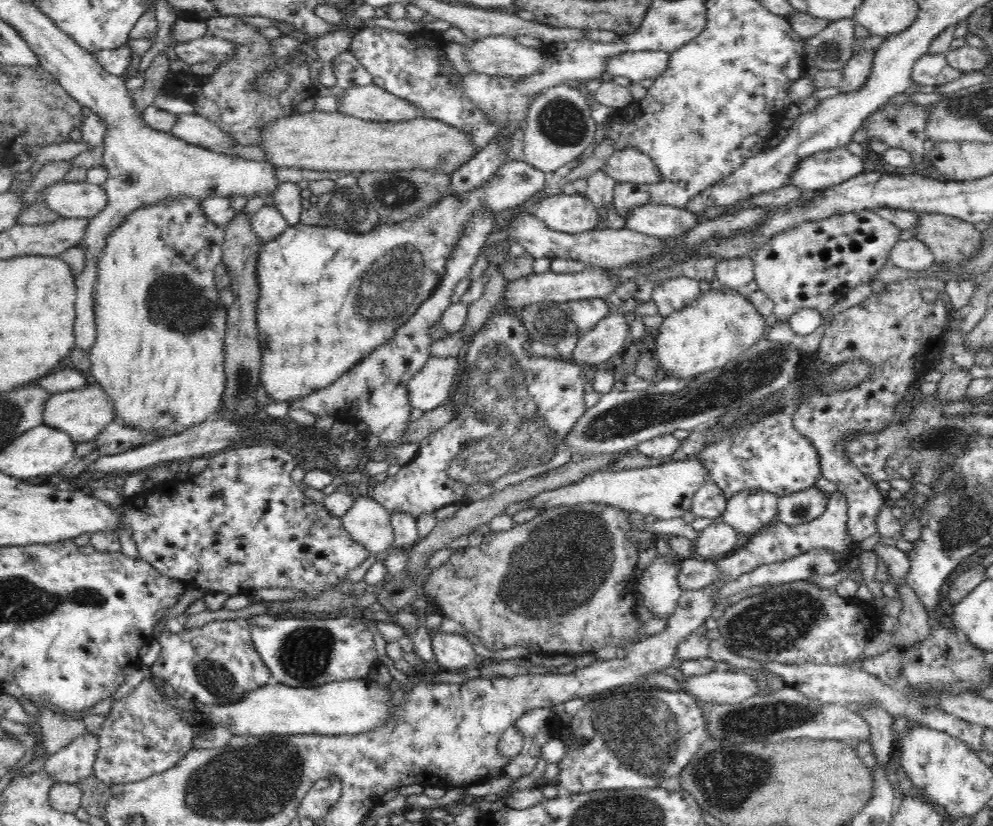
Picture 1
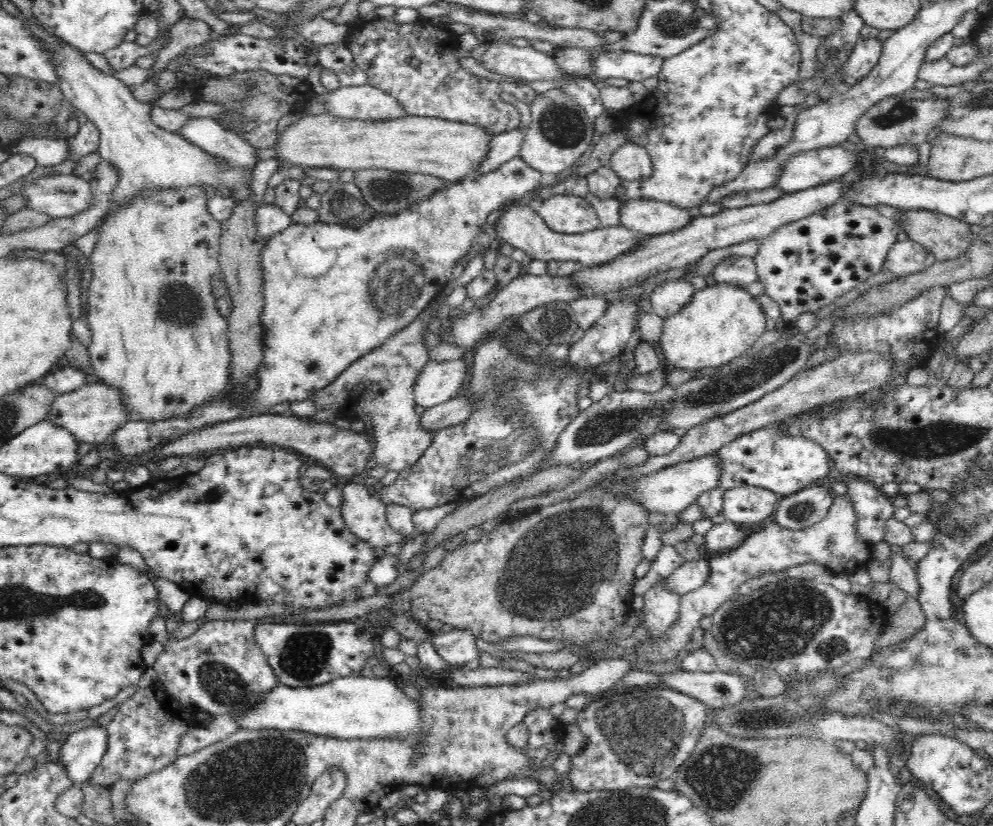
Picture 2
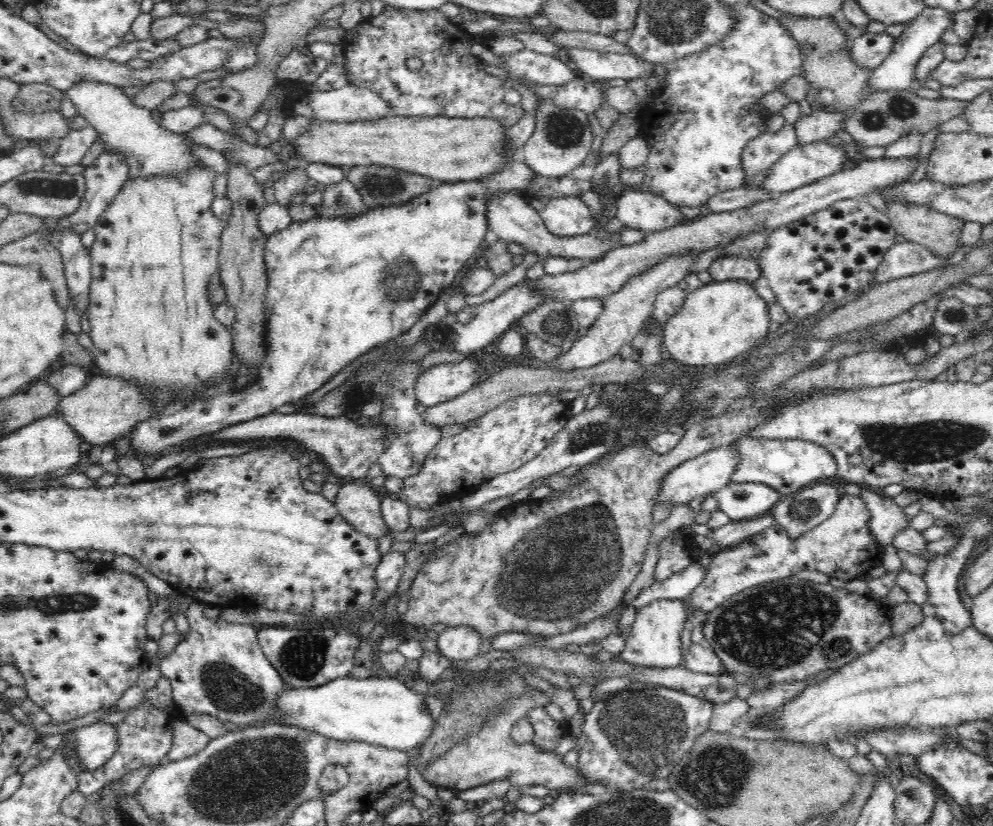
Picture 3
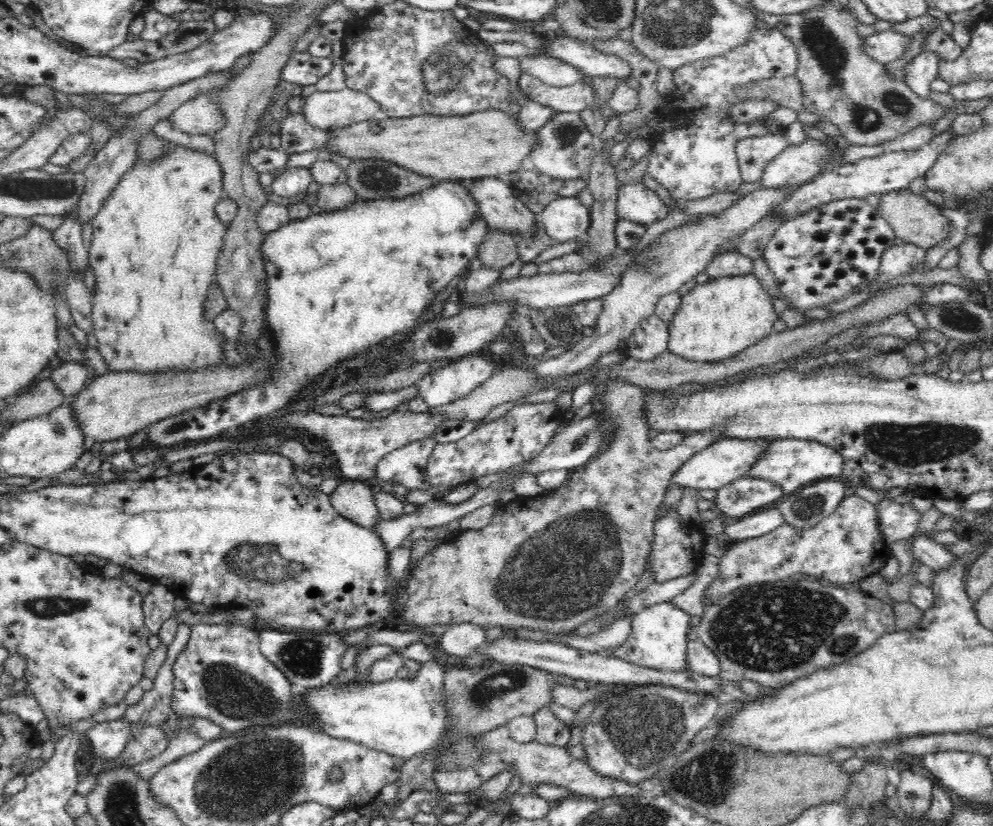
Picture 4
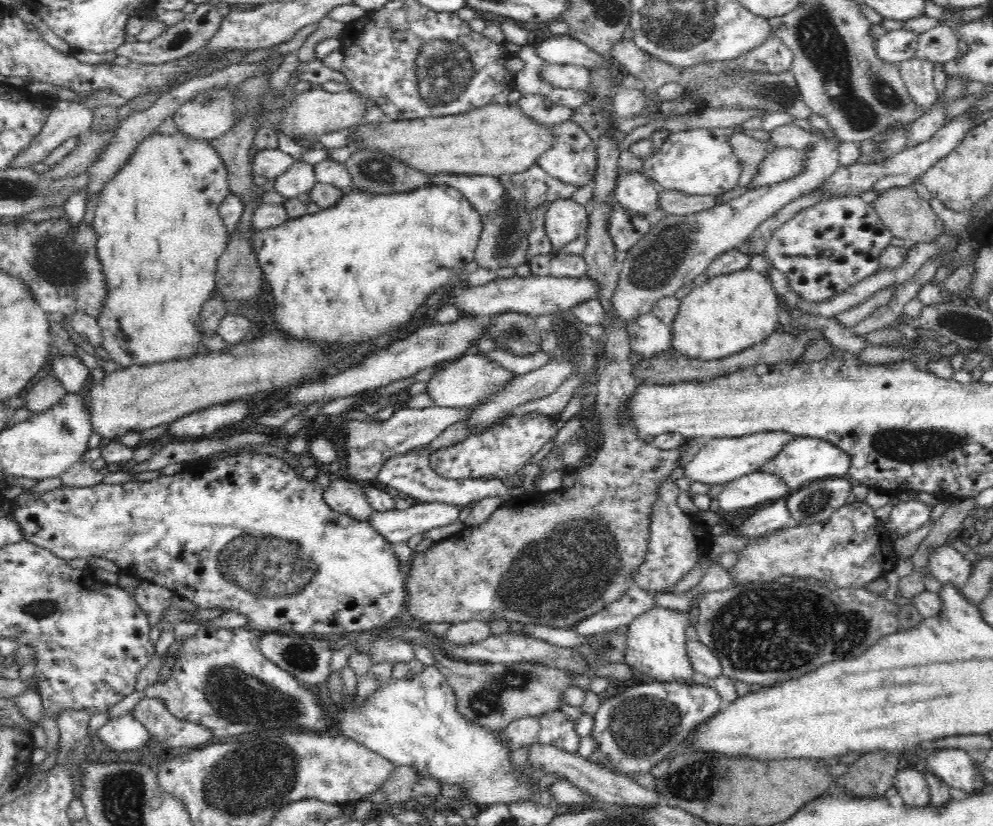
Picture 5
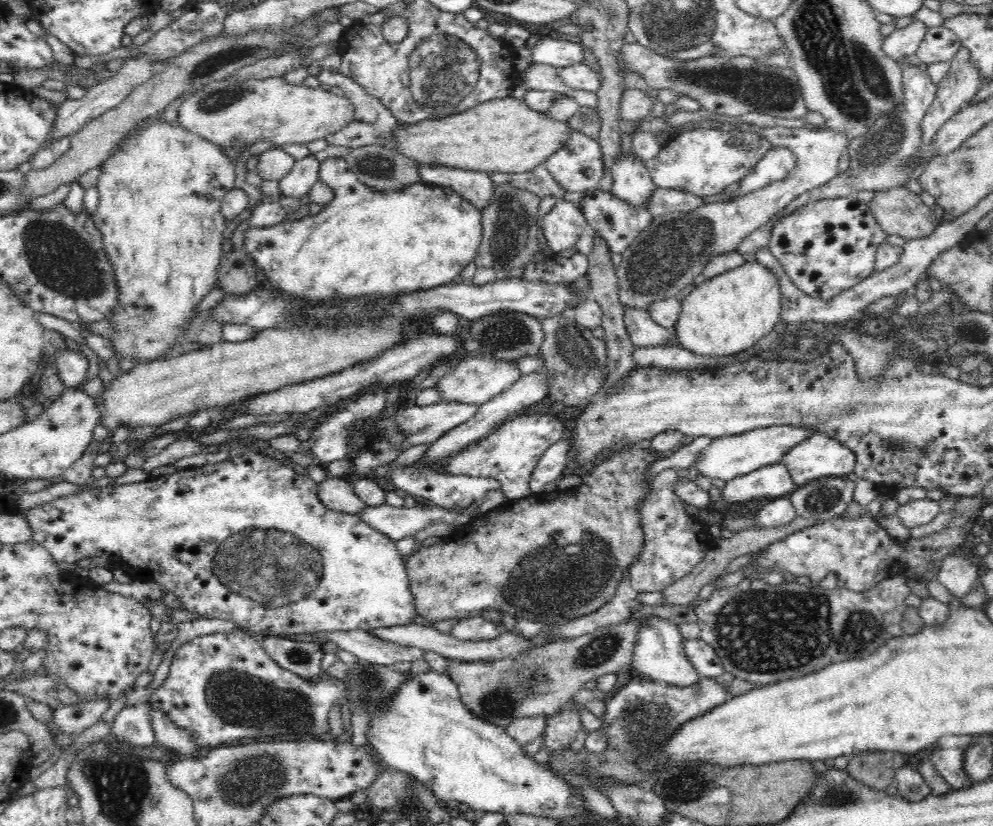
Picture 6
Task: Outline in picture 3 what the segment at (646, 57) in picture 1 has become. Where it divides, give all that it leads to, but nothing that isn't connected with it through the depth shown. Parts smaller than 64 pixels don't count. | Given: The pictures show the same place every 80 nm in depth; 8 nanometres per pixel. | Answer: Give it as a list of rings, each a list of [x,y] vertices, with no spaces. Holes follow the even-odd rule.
[[[566,47],[566,52],[570,61],[578,67],[578,71],[583,73],[583,77],[596,80],[597,83],[612,78],[627,81],[644,78],[654,74],[656,67],[653,63],[631,54],[601,53],[597,50],[570,47]]]

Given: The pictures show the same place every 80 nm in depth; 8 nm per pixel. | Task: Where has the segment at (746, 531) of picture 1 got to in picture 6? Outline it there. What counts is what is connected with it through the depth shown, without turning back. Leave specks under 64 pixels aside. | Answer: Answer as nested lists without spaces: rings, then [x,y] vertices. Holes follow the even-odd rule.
[[[778,461],[726,481],[722,498],[733,504],[766,497],[773,500],[789,496],[797,487],[790,477],[788,467],[782,461]]]

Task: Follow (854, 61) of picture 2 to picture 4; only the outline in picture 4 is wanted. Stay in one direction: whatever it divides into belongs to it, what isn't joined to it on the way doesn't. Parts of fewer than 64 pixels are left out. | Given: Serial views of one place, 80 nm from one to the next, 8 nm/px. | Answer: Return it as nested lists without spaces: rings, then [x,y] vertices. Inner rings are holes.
[[[889,29],[866,36],[862,49],[873,60],[876,60],[876,63],[890,65],[903,58],[910,40],[912,40],[912,36],[909,37]]]

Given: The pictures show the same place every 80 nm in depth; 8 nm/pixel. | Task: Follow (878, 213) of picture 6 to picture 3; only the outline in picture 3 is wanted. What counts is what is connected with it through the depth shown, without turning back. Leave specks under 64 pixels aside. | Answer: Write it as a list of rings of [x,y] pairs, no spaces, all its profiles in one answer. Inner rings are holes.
[[[896,199],[886,201],[887,215],[897,234],[904,236],[907,241],[925,246],[932,254],[940,258],[950,258],[958,249],[958,239],[962,234],[964,221],[945,215],[924,204],[906,203]]]

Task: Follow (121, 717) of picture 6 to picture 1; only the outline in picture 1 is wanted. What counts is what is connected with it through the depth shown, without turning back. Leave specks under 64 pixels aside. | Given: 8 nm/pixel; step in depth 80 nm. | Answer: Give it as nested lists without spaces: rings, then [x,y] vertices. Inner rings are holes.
[[[86,731],[47,758],[42,772],[47,772],[55,782],[78,785],[83,779],[94,775],[98,752],[99,736]]]

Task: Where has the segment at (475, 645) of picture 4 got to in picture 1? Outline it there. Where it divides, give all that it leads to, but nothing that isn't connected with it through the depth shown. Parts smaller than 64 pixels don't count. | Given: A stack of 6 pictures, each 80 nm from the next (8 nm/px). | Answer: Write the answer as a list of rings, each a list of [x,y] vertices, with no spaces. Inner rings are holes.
[[[438,630],[431,634],[434,657],[444,670],[460,671],[471,664],[472,660],[479,660],[470,640],[458,633],[446,633]]]

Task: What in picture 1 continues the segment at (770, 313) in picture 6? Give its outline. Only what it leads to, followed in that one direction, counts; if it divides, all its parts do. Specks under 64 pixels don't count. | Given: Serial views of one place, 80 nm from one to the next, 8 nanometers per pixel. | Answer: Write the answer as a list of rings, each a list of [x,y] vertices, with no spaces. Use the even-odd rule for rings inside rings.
[[[711,289],[710,292],[702,291],[702,294],[686,308],[664,317],[659,332],[656,347],[652,350],[654,359],[666,372],[667,377],[689,380],[710,372],[712,369],[723,367],[727,362],[738,358],[743,352],[766,337],[767,328],[765,318],[747,300],[743,291],[726,289],[724,292],[720,292],[720,290]]]

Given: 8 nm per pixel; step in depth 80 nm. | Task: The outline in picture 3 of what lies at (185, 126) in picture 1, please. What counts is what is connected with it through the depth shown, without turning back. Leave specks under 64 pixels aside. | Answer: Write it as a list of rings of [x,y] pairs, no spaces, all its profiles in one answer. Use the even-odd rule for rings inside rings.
[[[208,122],[185,134],[195,143],[218,150],[227,161],[234,161],[247,169],[258,170],[262,166],[279,162],[278,153],[272,152],[270,147],[250,145],[240,137],[231,136]]]

